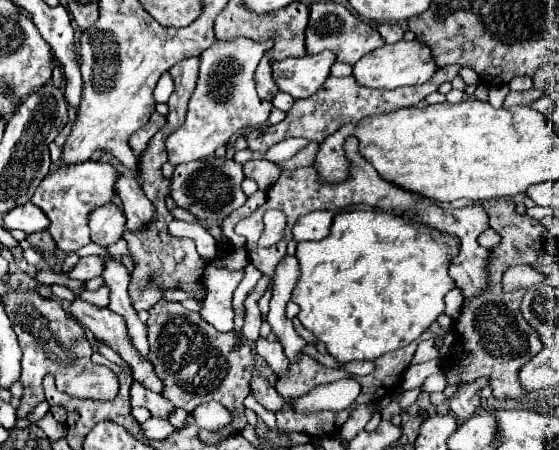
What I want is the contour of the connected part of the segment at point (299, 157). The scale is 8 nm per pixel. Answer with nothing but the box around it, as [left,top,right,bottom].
[279,141,319,169]

